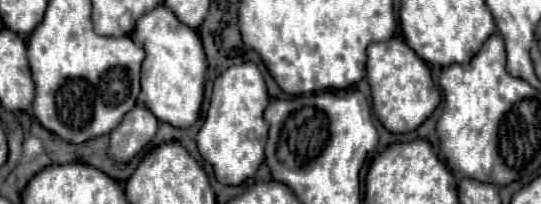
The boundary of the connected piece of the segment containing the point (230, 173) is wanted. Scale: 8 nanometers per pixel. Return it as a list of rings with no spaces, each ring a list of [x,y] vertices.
[[[251,62],[239,64],[239,66],[229,66],[221,76],[217,76],[214,82],[213,93],[209,104],[209,112],[207,118],[197,134],[197,146],[199,152],[203,156],[203,160],[207,164],[211,164],[215,178],[221,184],[229,184],[229,186],[239,186],[245,178],[253,176],[259,168],[259,164],[263,162],[263,148],[265,148],[265,140],[267,140],[267,132],[269,132],[269,124],[263,118],[263,112],[269,104],[269,94],[265,88],[265,80],[259,72],[259,68]]]

